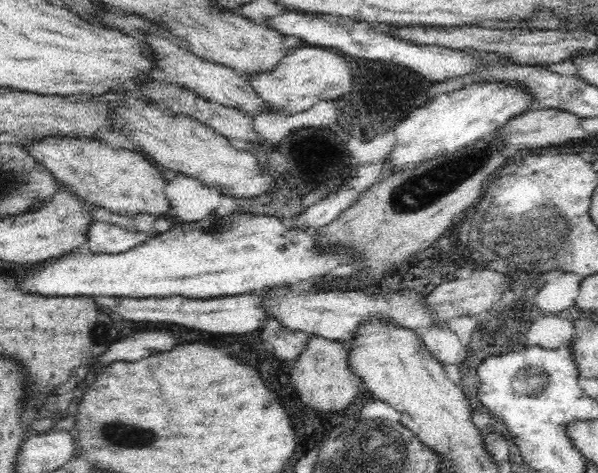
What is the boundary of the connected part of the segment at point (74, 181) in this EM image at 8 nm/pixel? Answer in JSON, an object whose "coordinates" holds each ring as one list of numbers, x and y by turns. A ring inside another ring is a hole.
{"coordinates":[[53,136,35,138,27,148,33,160,51,171,69,191,93,206,130,216,140,213,163,216,169,211,170,201,163,193,167,183,141,153,113,149,97,139]]}

